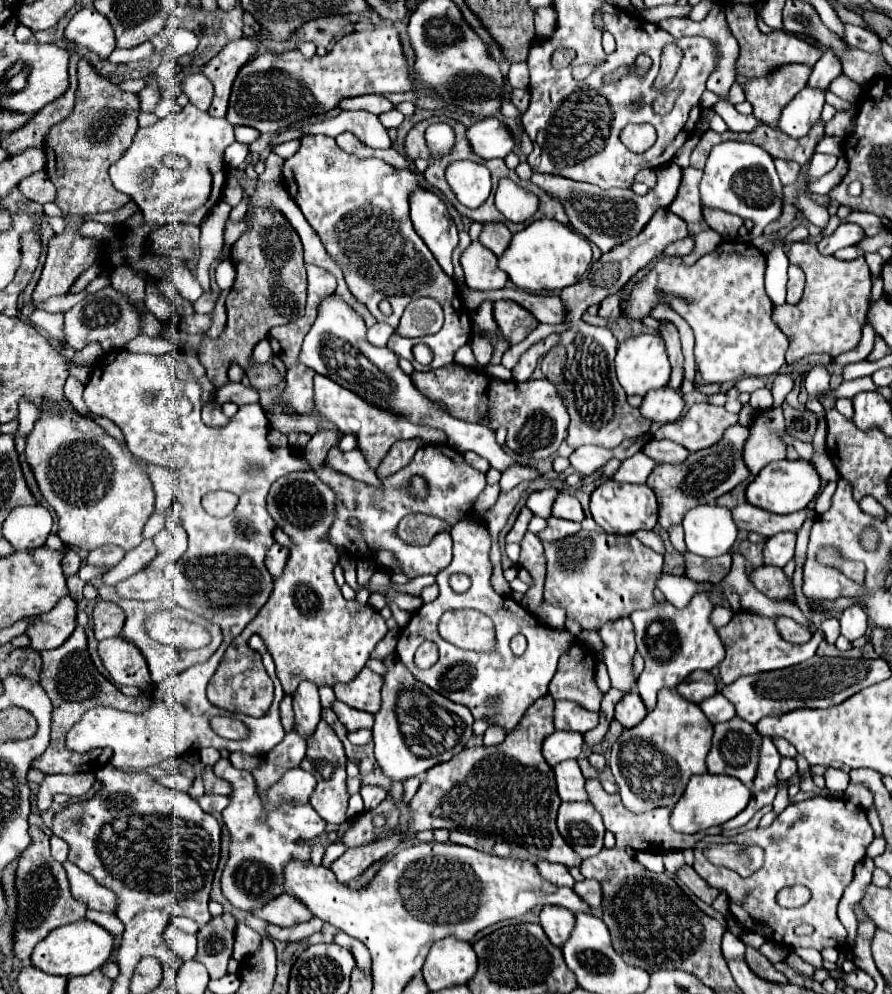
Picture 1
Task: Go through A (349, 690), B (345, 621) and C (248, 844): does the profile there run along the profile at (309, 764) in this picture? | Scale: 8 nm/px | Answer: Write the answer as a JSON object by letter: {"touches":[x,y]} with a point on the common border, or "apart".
{"A":"apart","B":"apart","C":{"touches":[317,812]}}

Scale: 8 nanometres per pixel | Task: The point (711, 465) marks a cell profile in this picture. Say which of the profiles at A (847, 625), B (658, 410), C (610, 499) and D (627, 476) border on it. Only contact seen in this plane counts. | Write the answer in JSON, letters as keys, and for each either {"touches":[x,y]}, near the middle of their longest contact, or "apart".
{"A":"apart","B":"apart","C":{"touches":[656,501]},"D":{"touches":[651,473]}}

